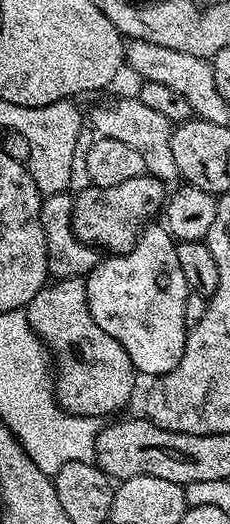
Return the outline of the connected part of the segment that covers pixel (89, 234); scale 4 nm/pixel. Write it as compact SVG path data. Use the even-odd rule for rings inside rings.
M146 175L126 179L115 187L90 185L73 199L73 230L84 245L91 245L109 255L130 253L141 237L141 230L162 212L167 200L167 185Z

